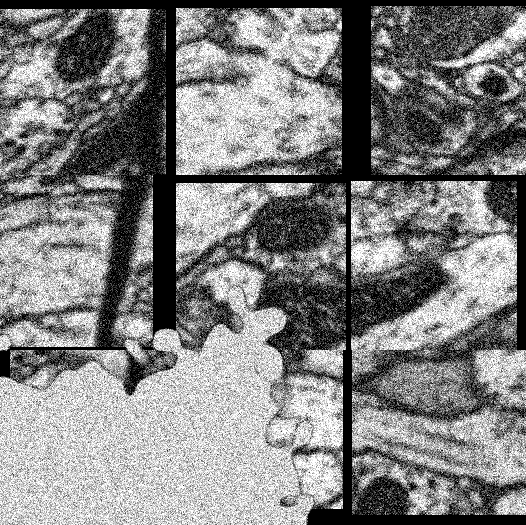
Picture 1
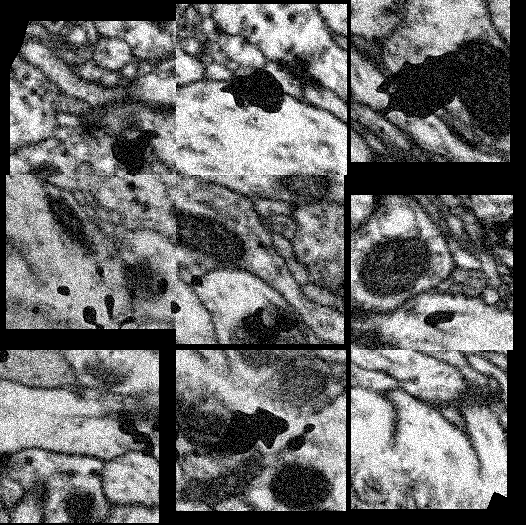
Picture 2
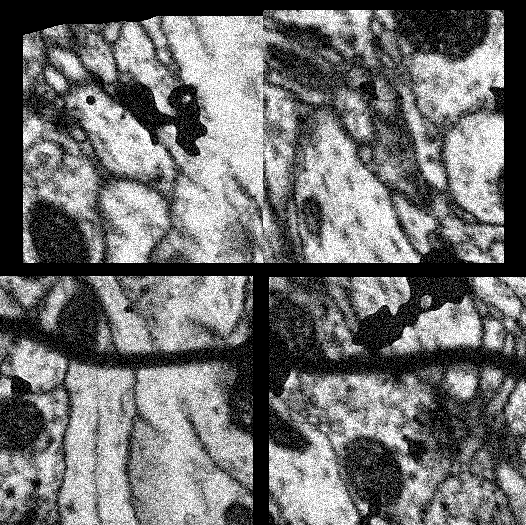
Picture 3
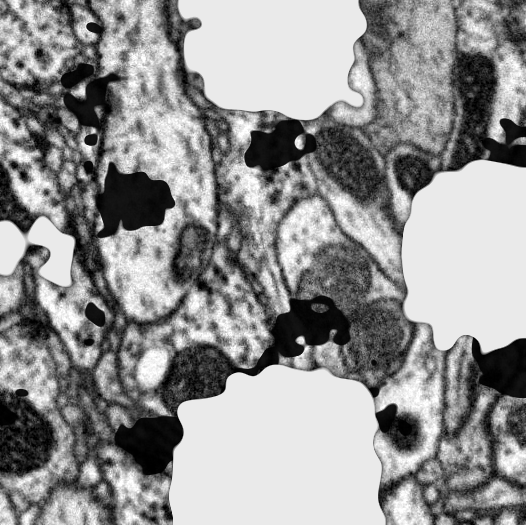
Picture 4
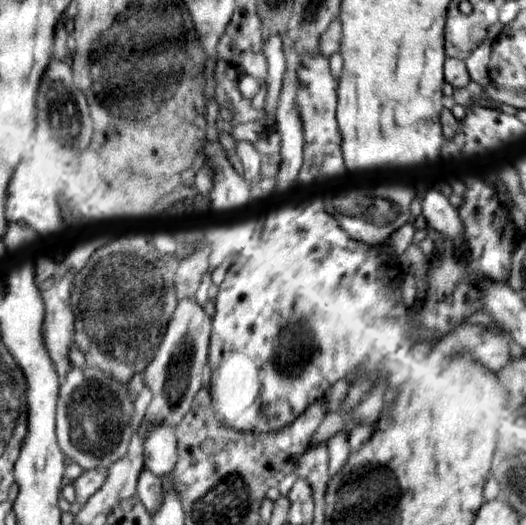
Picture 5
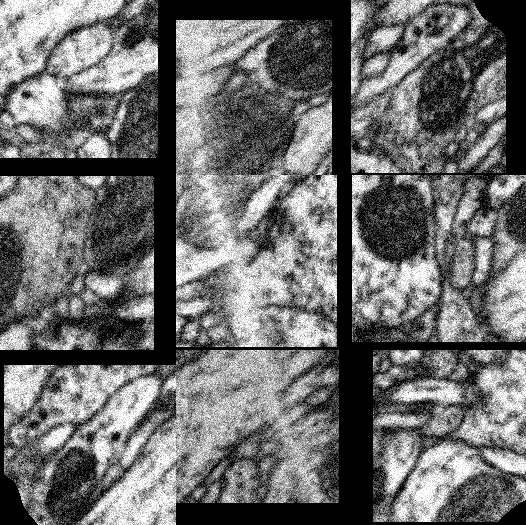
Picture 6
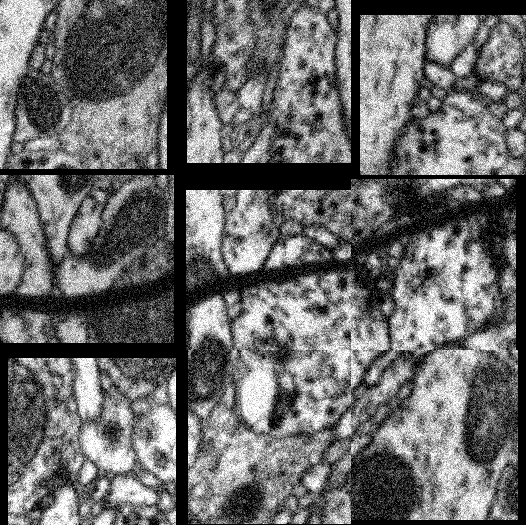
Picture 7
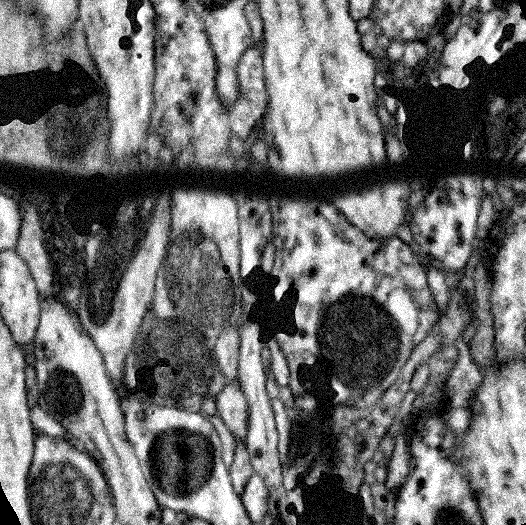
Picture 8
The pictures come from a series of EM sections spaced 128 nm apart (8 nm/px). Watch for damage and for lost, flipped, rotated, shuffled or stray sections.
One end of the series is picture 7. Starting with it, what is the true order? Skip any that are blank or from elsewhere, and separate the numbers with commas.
7, 5, 6, 8, 4, 2, 3, 1

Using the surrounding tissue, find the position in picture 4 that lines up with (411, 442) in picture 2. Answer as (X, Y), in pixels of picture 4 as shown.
(395, 478)

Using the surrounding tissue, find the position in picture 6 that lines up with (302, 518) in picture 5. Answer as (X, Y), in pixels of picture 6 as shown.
(484, 160)

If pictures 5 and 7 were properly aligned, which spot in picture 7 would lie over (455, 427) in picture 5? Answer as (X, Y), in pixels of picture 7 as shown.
(466, 438)

